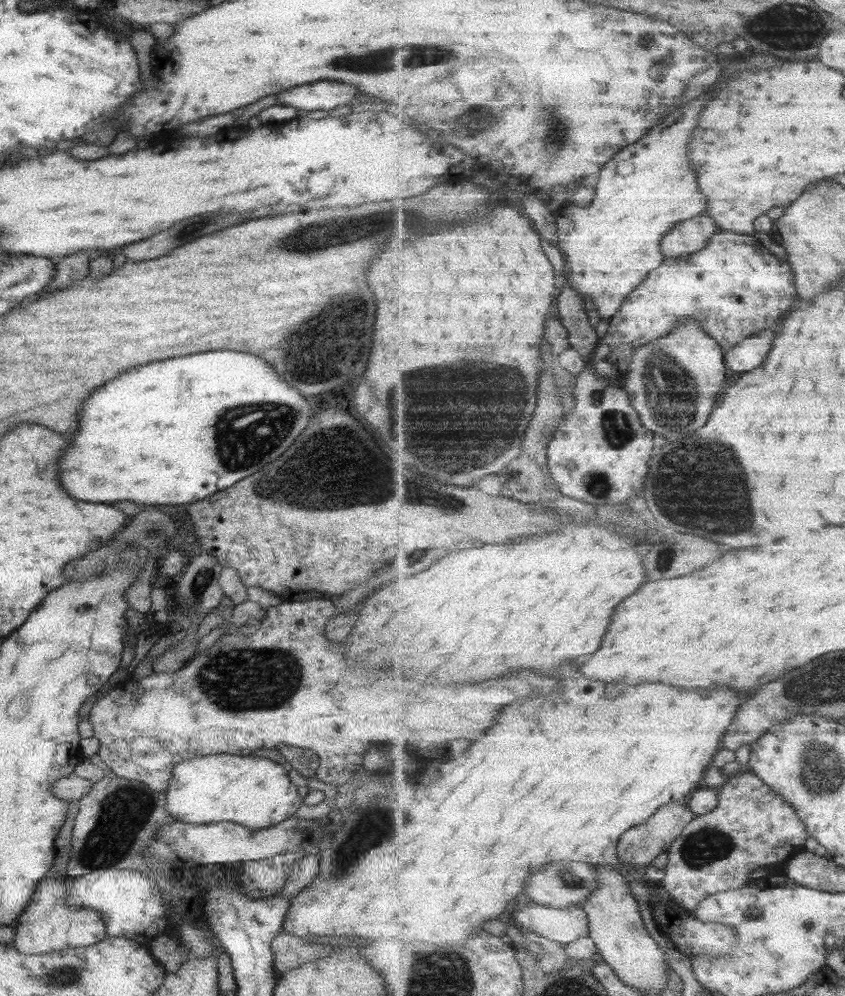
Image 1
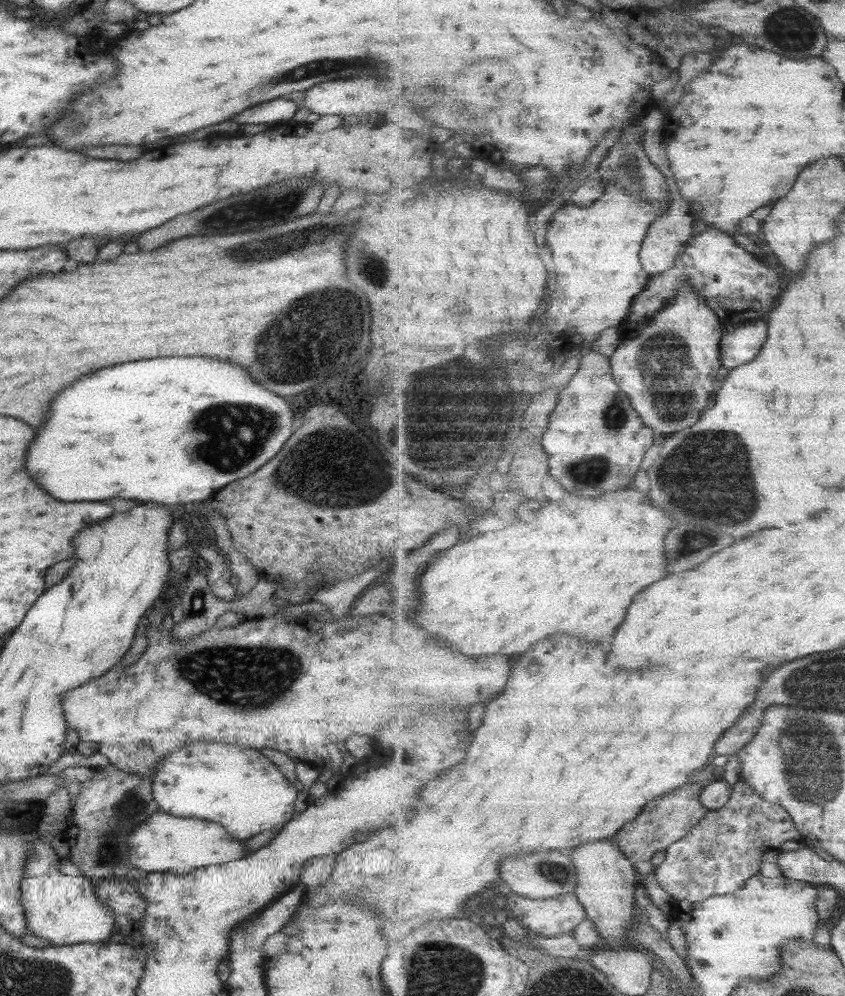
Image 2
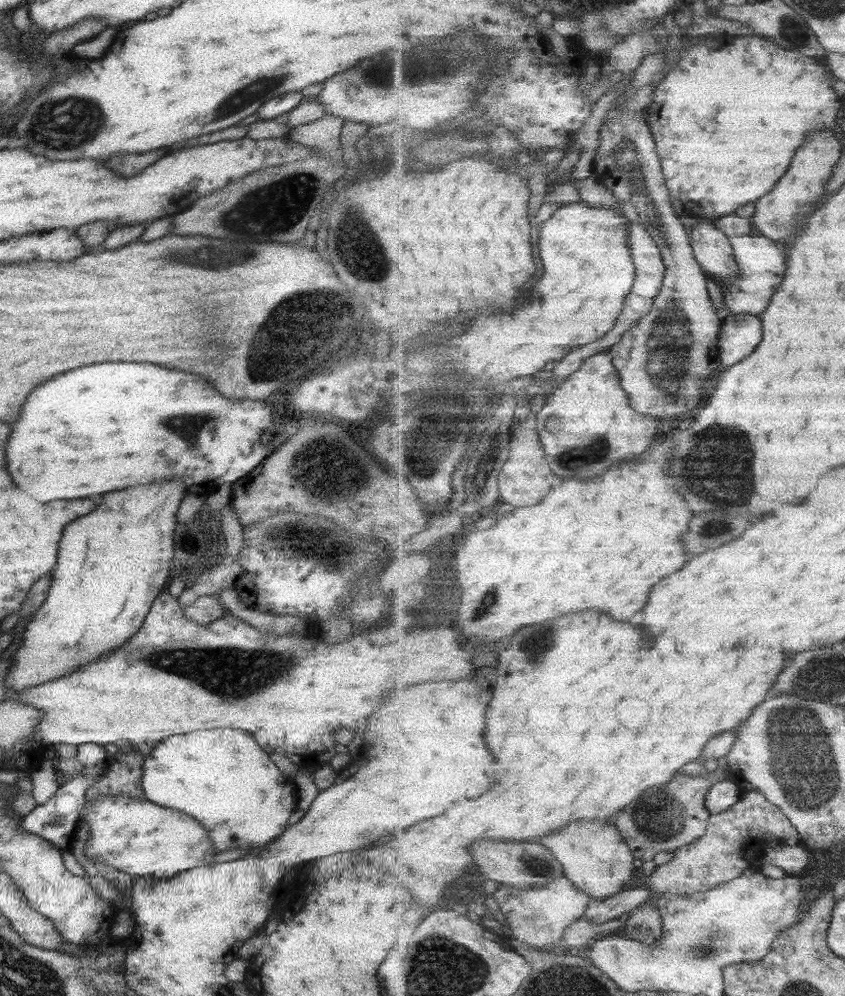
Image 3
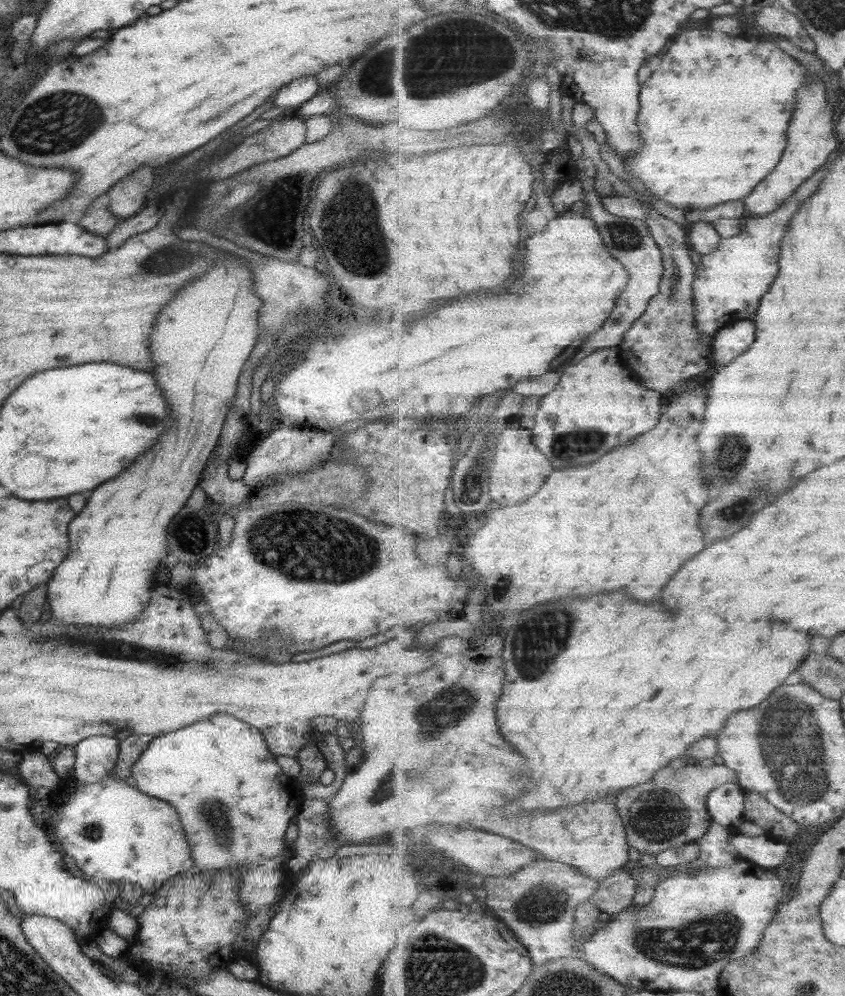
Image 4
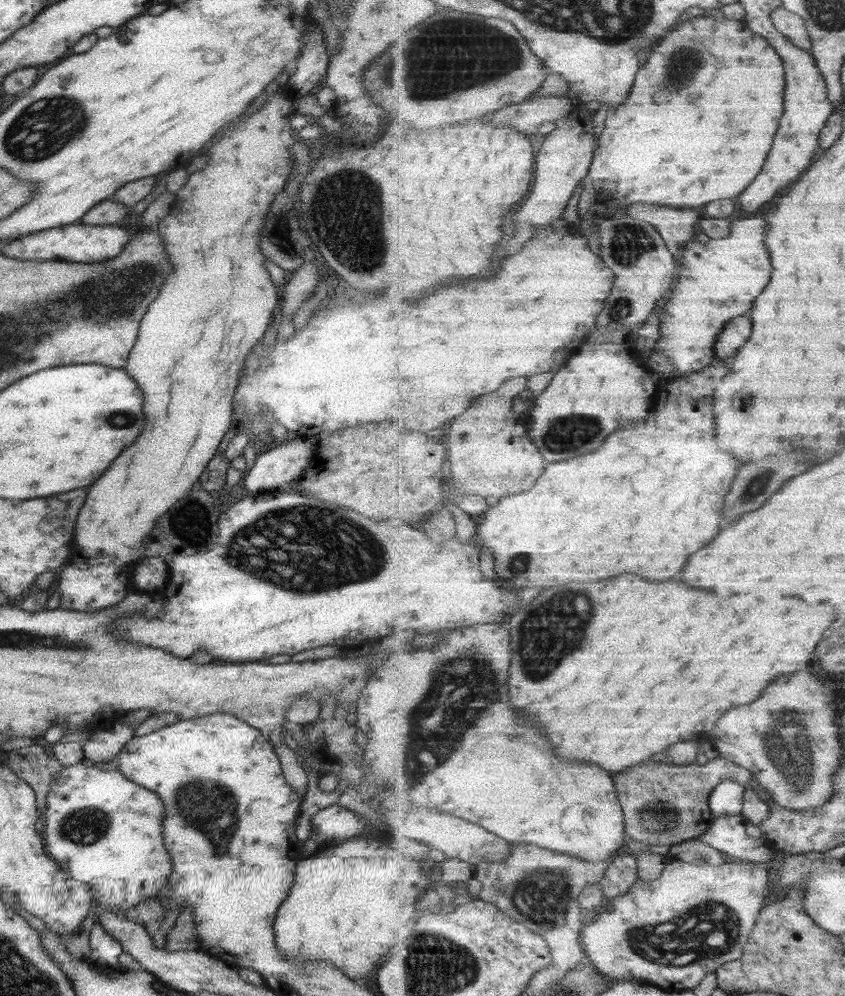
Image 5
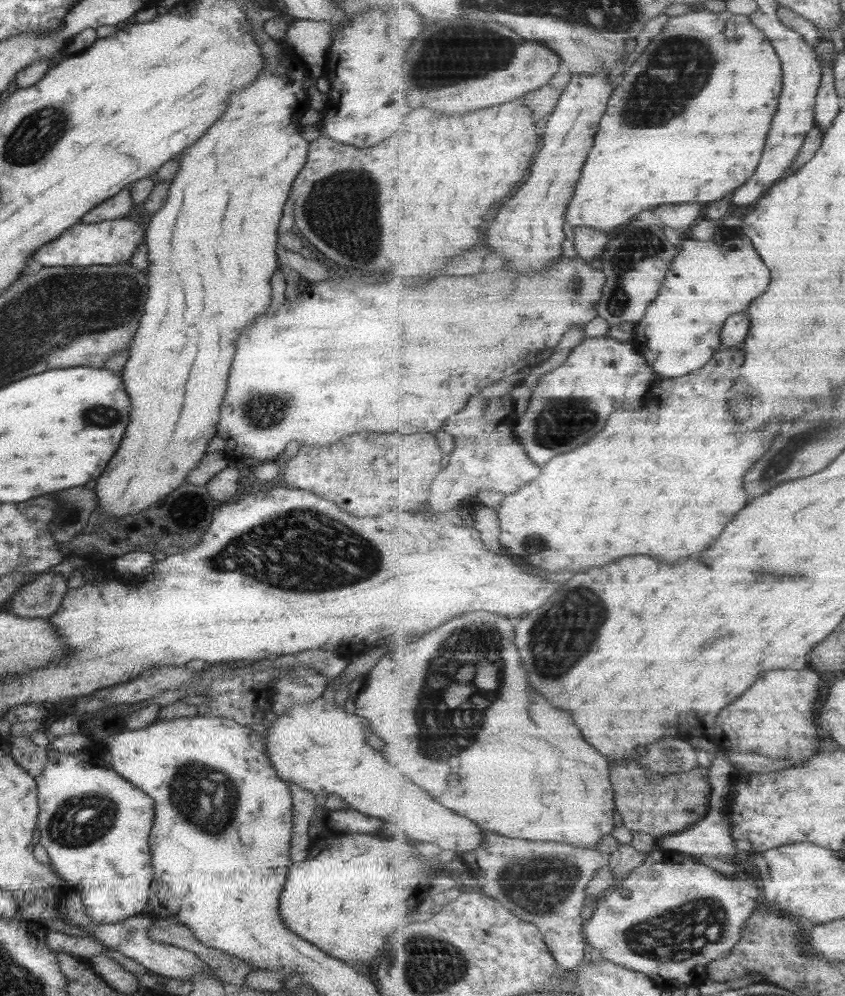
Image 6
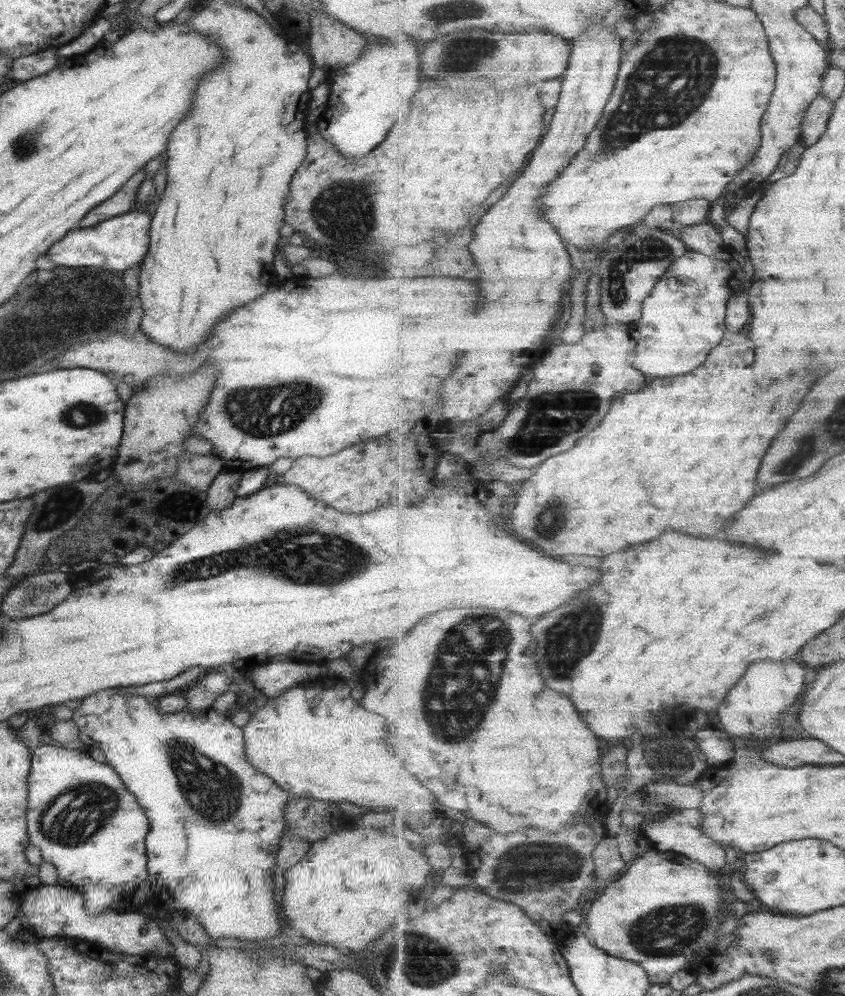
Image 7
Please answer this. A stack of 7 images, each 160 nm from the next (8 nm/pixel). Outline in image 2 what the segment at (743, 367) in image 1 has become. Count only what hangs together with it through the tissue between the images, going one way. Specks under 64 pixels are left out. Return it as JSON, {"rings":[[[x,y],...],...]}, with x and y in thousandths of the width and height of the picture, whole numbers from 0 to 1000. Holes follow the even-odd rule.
{"rings":[[[908,319],[886,321],[856,331],[853,342],[854,365],[869,370],[896,359],[908,343]]]}

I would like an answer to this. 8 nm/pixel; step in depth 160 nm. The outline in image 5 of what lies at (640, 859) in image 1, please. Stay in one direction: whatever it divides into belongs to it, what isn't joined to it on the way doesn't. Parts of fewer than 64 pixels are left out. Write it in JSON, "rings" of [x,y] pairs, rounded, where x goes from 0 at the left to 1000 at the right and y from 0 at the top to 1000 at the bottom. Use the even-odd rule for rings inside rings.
{"rings":[[[853,759],[832,769],[801,769],[791,766],[754,768],[744,775],[727,779],[730,800],[738,813],[740,829],[747,842],[768,848],[788,849],[828,841],[843,829],[840,811],[844,792],[857,783],[869,783],[880,790],[892,790],[891,776]]]}

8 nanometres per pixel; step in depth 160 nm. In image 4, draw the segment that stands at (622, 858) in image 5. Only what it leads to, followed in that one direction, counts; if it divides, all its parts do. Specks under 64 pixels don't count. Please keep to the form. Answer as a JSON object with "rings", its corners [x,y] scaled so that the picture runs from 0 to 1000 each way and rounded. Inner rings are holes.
{"rings":[[[735,872],[710,886],[710,891],[699,902],[701,907],[705,908],[710,916],[722,920],[740,916],[750,906],[756,887],[750,876],[744,878],[742,873]]]}

